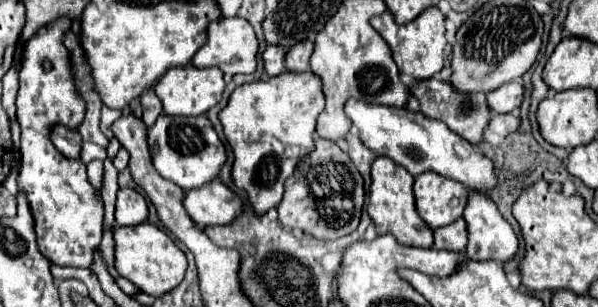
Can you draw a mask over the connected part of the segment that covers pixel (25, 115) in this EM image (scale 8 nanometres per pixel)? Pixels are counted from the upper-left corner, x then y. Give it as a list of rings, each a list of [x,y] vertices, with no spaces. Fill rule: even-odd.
[[[69,17],[51,21],[27,41],[23,51],[21,87],[17,97],[17,119],[21,123],[21,169],[17,187],[27,195],[41,253],[51,263],[89,269],[103,235],[103,201],[87,179],[85,163],[63,157],[49,141],[53,125],[61,123],[75,131],[85,117],[85,101],[75,93],[69,51],[63,47],[63,33],[69,27]],[[43,61],[53,65],[51,71],[43,69]]]

